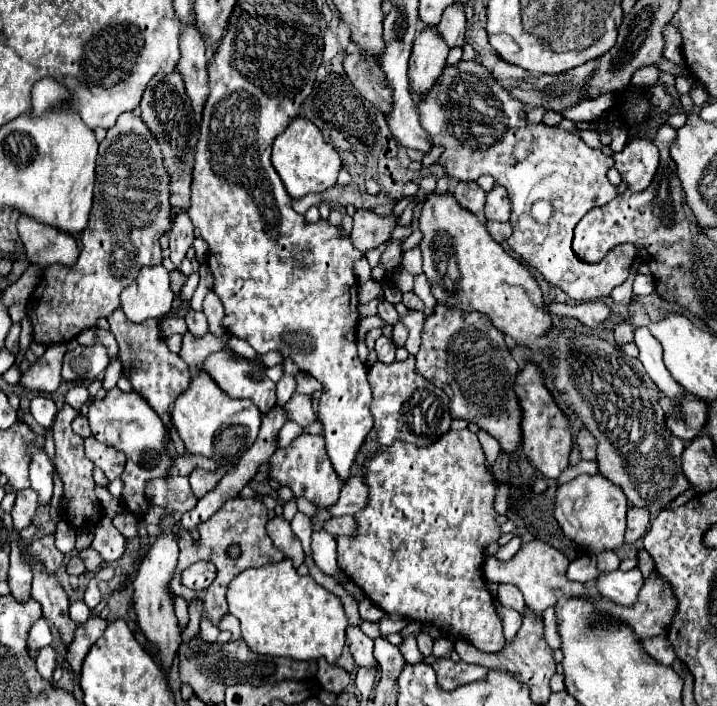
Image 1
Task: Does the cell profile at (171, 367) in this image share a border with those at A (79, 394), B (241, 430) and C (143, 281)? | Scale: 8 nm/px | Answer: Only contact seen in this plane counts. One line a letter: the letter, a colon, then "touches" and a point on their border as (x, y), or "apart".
A: apart
B: touches (179, 395)
C: touches (132, 320)

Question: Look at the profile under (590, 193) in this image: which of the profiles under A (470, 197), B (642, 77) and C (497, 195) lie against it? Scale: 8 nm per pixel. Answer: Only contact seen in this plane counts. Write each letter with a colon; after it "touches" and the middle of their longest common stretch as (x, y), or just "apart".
A: touches (464, 180)
B: apart
C: touches (508, 197)

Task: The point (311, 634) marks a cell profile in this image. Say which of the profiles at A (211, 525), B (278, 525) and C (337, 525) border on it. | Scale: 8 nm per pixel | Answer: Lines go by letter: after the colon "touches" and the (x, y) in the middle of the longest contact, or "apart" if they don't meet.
A: touches (241, 572)
B: touches (291, 560)
C: apart

